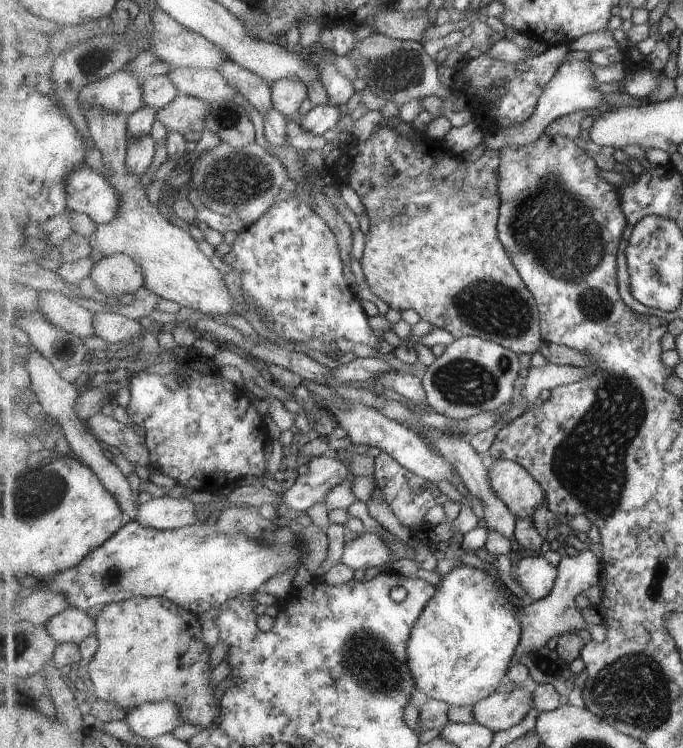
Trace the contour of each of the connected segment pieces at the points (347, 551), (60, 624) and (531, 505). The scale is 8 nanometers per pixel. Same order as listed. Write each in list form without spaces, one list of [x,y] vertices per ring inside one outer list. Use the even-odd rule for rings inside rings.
[[[363,532],[354,540],[346,541],[339,564],[354,570],[369,570],[373,566],[384,564],[390,566],[392,558],[389,542],[385,542],[377,534]]]
[[[68,607],[47,621],[49,634],[61,643],[83,644],[96,634],[96,619],[91,619],[86,610]]]
[[[494,460],[488,473],[493,490],[517,518],[532,518],[535,508],[548,502],[541,484],[516,462]]]

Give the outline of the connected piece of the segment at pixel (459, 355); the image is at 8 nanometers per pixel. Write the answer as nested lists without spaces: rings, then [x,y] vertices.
[[[473,335],[456,339],[422,378],[430,410],[455,420],[497,410],[517,393],[515,380],[521,368],[519,355],[502,344]]]

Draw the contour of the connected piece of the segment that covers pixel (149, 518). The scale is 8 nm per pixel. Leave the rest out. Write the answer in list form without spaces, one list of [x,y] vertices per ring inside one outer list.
[[[157,497],[139,506],[137,521],[157,530],[179,530],[199,523],[197,506],[187,499]]]

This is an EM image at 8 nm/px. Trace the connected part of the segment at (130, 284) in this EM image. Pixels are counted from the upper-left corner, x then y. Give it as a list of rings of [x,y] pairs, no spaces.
[[[126,254],[102,257],[95,262],[89,278],[110,302],[125,294],[135,294],[141,286],[145,287],[145,272],[141,270],[141,264]]]

